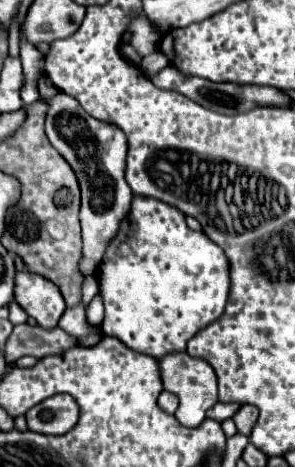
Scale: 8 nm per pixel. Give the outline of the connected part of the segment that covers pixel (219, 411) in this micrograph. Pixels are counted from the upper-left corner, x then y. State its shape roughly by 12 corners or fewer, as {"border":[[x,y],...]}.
{"border":[[216,403],[206,417],[222,423],[238,411],[238,403]]}

